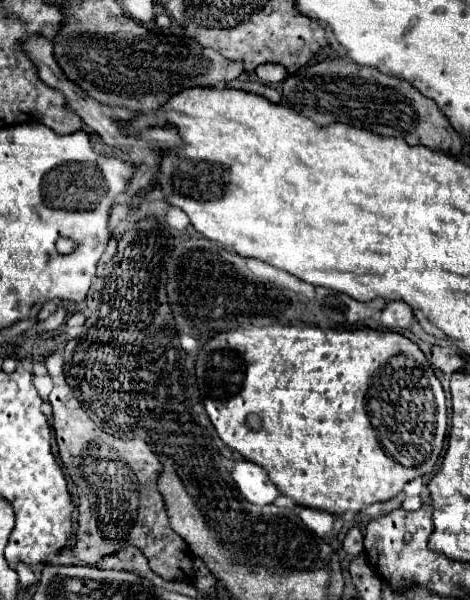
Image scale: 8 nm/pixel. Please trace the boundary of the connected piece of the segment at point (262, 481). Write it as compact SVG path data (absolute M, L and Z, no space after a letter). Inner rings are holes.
M243 458L233 460L233 466L235 466L233 480L247 502L257 506L267 506L279 498L279 490L267 478L267 472L261 466Z

